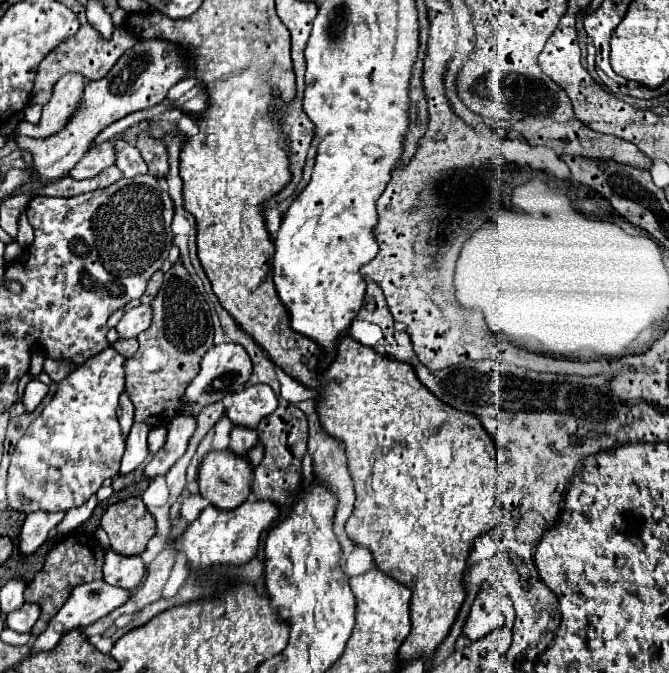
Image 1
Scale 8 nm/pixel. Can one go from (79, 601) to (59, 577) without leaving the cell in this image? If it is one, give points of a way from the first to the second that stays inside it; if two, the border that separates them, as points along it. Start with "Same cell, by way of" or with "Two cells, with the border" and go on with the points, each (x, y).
Two cells, with the border (34, 638), (37, 638), (45, 631), (49, 621), (57, 615), (61, 607), (69, 600), (73, 589), (77, 585), (103, 580)

